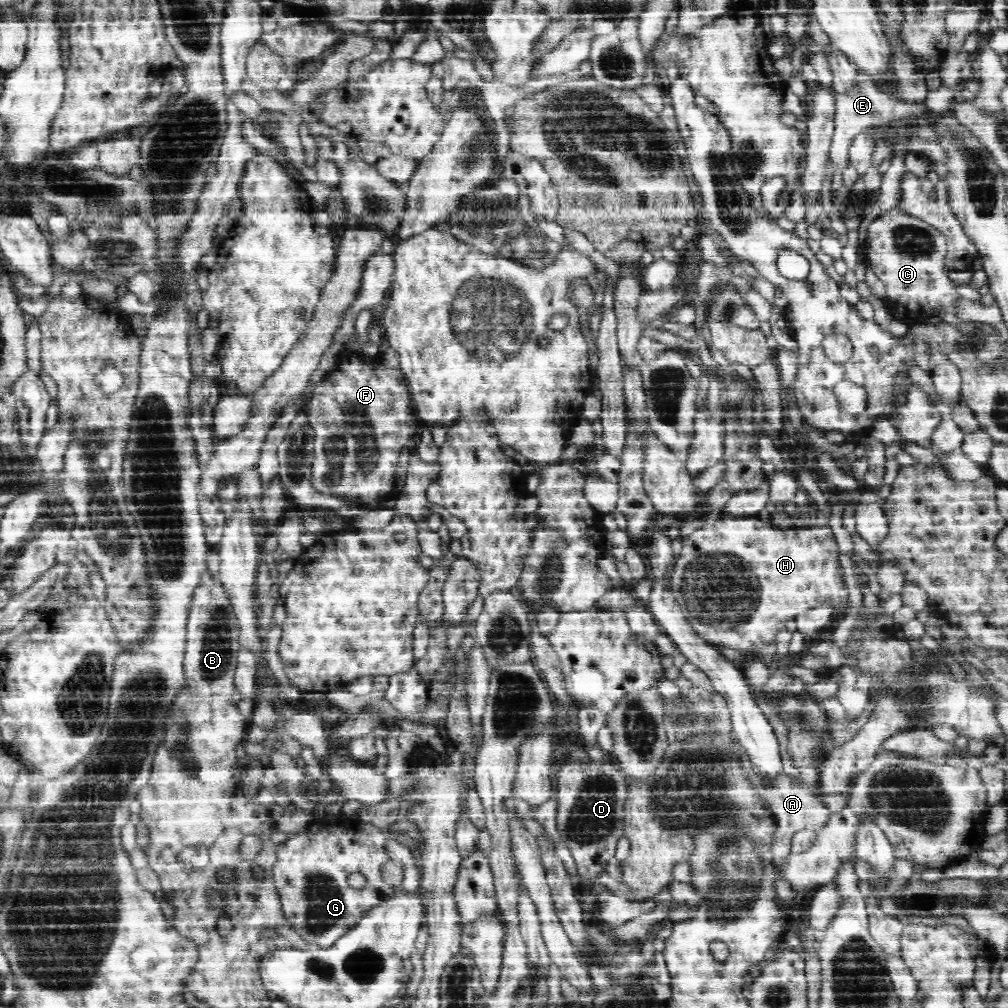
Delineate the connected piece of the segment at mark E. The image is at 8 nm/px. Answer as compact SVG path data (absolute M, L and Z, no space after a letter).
M856 64L855 82L850 88L846 88L846 92L836 97L836 116L835 131L831 140L828 158L830 158L833 166L842 172L850 166L850 151L852 141L860 132L866 132L872 126L883 126L894 119L920 118L930 117L928 106L924 102L908 102L902 98L888 97L879 92L876 87L875 76L868 73L868 70L862 70Z

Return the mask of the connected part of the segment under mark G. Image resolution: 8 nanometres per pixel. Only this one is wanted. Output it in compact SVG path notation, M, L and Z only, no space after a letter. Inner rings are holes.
M358 814L314 819L304 832L277 844L277 858L273 864L273 882L284 918L300 938L316 946L332 946L366 912L396 893L418 893L422 886L421 873L410 849L392 839L387 828L364 822ZM388 856L394 856L404 865L404 882L399 888L386 885L380 875L380 866ZM353 871L361 872L367 879L362 890L348 885L348 875Z

